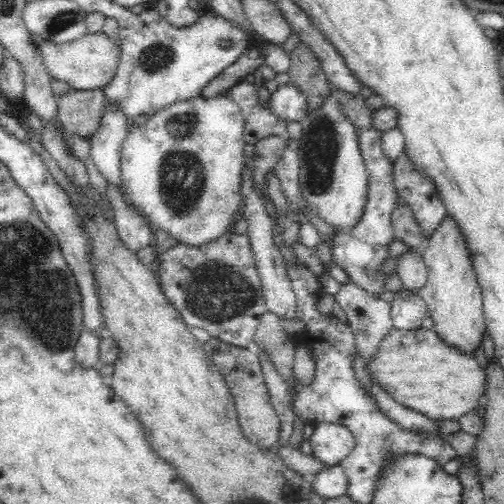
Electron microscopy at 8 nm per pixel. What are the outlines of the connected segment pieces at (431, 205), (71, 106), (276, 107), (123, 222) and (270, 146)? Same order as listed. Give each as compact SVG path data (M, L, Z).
M406 148L393 164L393 183L397 196L404 199L413 210L424 240L429 239L444 220L446 209L433 182L408 161Z
M102 89L71 90L57 96L57 116L66 133L90 137L100 126L106 102Z
M289 83L280 86L271 94L269 109L287 122L300 122L308 114L304 96L295 85Z
M107 184L106 196L110 199L110 209L114 213L118 237L126 247L136 253L138 249L150 245L152 240L150 225L123 201L116 185Z
M278 135L260 138L255 142L253 180L266 196L268 196L268 193L264 178L269 172L274 172L275 165L282 158L288 144L288 140Z

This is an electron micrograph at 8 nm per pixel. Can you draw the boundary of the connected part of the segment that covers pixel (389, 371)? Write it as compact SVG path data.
M392 327L379 342L376 352L373 357L365 364L365 370L371 374L371 380L375 382L378 386L381 386L396 402L407 406L408 409L416 410L434 420L458 420L461 416L464 416L482 403L480 398L484 394L486 375L485 370L480 367L480 364L476 361L474 356L464 354L461 350L454 348L453 346L448 346L442 339L437 335L437 332L433 329L417 328L414 330L400 330L396 327Z

